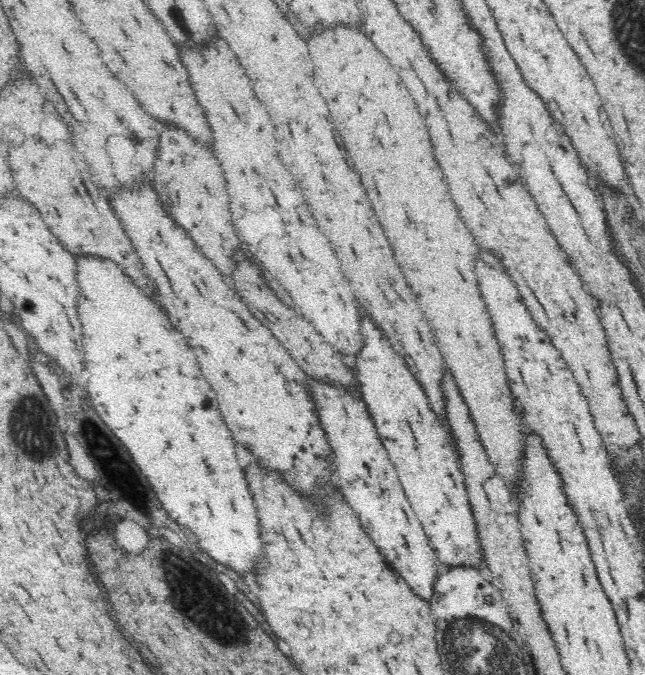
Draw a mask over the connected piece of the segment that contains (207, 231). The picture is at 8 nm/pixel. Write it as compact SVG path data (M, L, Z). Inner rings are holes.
M166 126L160 138L158 160L154 166L154 188L164 204L164 210L166 212L170 210L170 218L190 234L200 252L206 258L210 258L224 276L232 276L236 270L232 250L224 248L218 236L236 236L236 232L230 220L226 182L218 160L214 160L214 152L194 142L184 130ZM174 188L188 188L188 190L180 190L178 194Z

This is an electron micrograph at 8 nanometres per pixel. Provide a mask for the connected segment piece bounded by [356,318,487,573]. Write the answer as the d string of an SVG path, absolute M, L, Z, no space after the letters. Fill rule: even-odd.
M368 318L362 320L362 336L364 348L356 362L360 392L366 396L364 402L376 424L380 440L398 470L406 496L414 508L414 514L424 526L423 530L438 556L440 566L471 566L487 573L459 466L458 450L451 442L448 427L430 410L426 393L416 377L402 364L402 356L390 348L390 342L384 338L382 330L378 330Z

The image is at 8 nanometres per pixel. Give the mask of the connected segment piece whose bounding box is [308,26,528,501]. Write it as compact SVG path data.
M348 26L326 30L312 36L308 48L318 90L328 102L352 164L394 248L394 258L434 328L446 368L458 384L489 461L517 501L516 476L524 462L524 434L528 430L522 426L523 416L514 408L514 396L504 372L500 346L494 338L492 320L480 302L480 294L476 294L474 254L478 246L450 198L416 102L398 74L390 70L390 62L360 30Z

